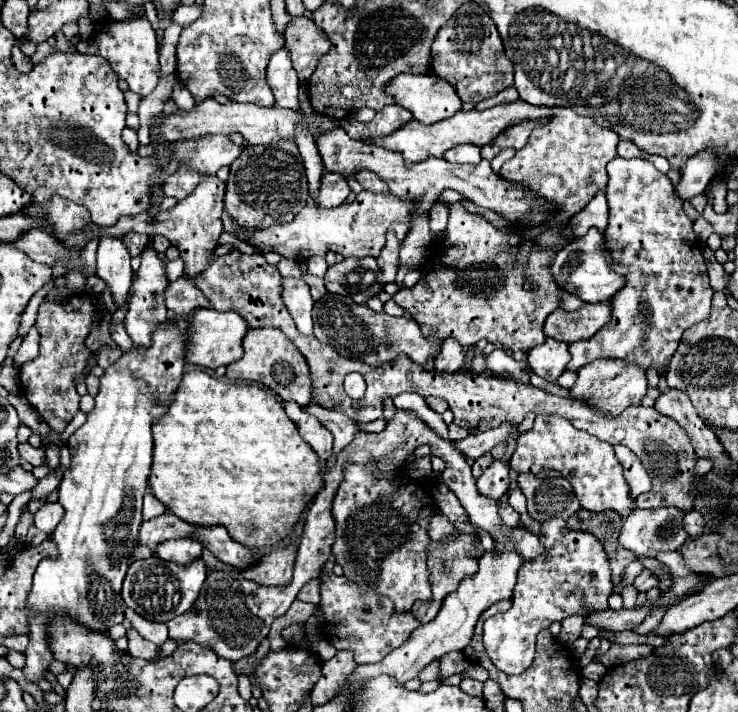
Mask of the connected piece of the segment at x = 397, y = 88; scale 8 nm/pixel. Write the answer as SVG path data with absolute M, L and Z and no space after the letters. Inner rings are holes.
M401 72L385 86L385 92L391 94L399 106L407 108L413 114L413 118L423 124L433 124L433 122L445 120L447 116L453 116L455 112L459 112L461 104L463 104L459 100L455 88L449 82L435 78L433 74L405 74L405 72Z

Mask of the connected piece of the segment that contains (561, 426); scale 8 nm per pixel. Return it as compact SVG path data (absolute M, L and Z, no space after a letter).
M539 414L533 428L519 436L517 448L511 456L511 468L517 474L539 474L543 470L561 472L561 476L567 478L573 490L579 494L581 506L591 512L613 510L621 518L627 518L629 512L635 508L635 500L631 498L629 484L623 476L623 466L619 464L613 446L601 442L589 432L577 430L567 418L559 414Z

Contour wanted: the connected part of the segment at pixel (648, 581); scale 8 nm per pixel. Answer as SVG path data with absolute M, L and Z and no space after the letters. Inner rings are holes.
M643 570L643 572L635 578L635 582L633 582L633 586L637 588L637 592L647 592L649 588L653 588L653 586L657 586L657 584L659 584L659 576L653 574L653 572L649 572L649 570Z

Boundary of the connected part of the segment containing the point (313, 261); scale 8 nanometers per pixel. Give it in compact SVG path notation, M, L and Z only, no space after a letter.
M309 258L309 260L307 260L307 274L323 278L325 272L327 272L327 262L325 262L325 258Z

